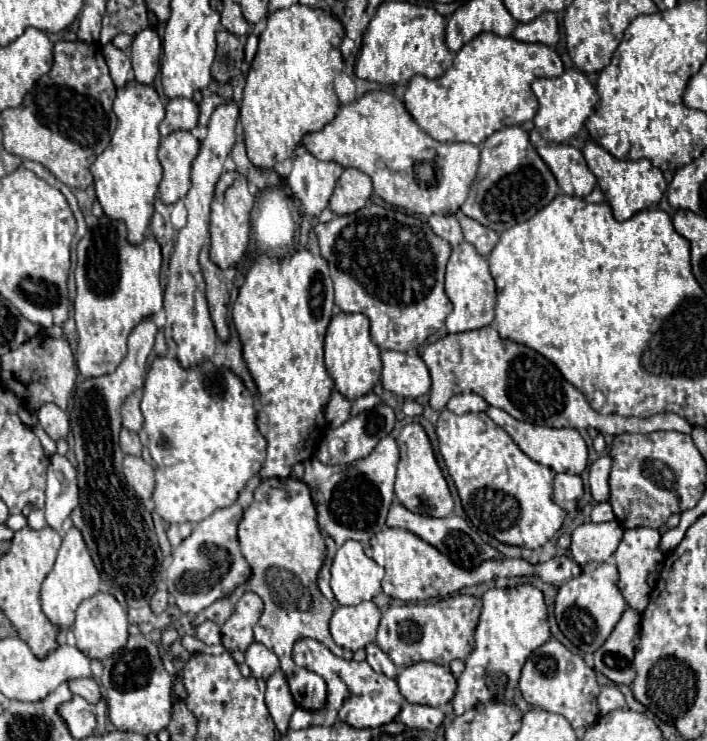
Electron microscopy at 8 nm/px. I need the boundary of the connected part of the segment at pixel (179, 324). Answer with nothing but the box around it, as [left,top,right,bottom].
[165,100,239,368]

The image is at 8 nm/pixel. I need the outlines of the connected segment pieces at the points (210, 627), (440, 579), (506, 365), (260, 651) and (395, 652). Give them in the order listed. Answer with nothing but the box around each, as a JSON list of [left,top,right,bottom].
[[195,620,221,644],[369,528,573,602],[423,326,691,434],[245,642,279,680],[375,594,481,668]]

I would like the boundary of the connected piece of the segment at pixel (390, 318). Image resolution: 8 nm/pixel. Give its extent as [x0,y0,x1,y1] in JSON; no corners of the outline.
[315,204,453,350]

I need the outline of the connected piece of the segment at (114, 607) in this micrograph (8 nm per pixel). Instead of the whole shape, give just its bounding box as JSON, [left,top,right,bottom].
[73,592,129,660]

